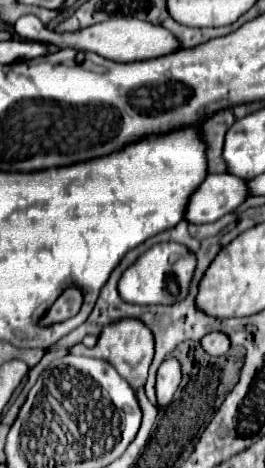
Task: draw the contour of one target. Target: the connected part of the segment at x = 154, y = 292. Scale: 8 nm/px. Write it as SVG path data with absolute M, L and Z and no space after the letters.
M160 242L146 250L120 276L120 298L130 304L174 304L188 294L188 284L196 268L196 258L190 250L176 242Z

